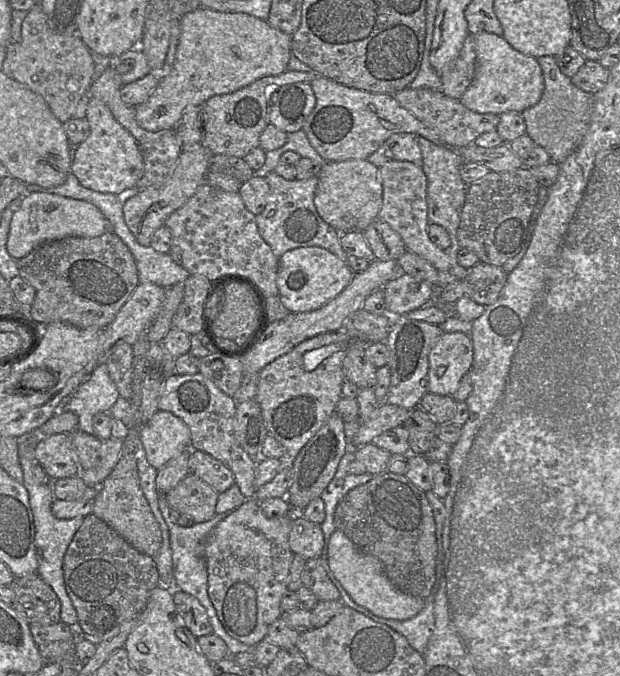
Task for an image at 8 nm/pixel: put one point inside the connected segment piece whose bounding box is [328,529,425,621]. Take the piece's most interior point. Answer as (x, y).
(362, 575)

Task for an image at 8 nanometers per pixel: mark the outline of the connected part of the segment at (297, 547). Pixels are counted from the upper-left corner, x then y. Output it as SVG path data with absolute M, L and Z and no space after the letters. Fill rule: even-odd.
M296 515L291 522L289 546L294 554L306 560L319 558L324 546L321 525L306 520L302 515Z

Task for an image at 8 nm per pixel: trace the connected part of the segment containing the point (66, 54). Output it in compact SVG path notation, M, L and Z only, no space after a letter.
M38 1L22 22L21 41L11 42L6 47L2 71L41 95L55 117L64 123L73 118L79 100L88 95L94 80L93 53L77 34L65 35L53 31Z

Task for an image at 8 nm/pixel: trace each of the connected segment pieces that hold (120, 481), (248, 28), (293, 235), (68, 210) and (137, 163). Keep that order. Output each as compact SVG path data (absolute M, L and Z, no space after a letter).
M140 427L128 429L119 460L97 491L92 514L106 522L137 551L154 557L161 547L162 534L140 486L136 463L139 442Z
M199 8L183 15L180 24L181 34L173 65L161 73L161 80L149 98L135 108L137 123L147 131L175 129L185 110L201 108L213 96L235 92L259 78L287 71L292 55L292 36L272 27L267 20L245 13Z
M272 171L265 179L269 185L268 201L263 211L256 216L256 224L259 234L273 253L280 257L288 250L317 246L325 248L347 263L348 255L340 243L341 233L327 224L315 207L318 176L306 180L286 180L276 171Z
M32 192L22 197L19 210L12 216L6 248L9 255L19 261L45 242L72 236L94 238L104 234L106 231L108 231L108 222L93 204L55 194Z
M89 98L85 119L90 132L81 144L73 148L70 173L83 187L96 192L125 196L135 191L143 175L144 163L134 137L117 122L108 107L96 98Z

